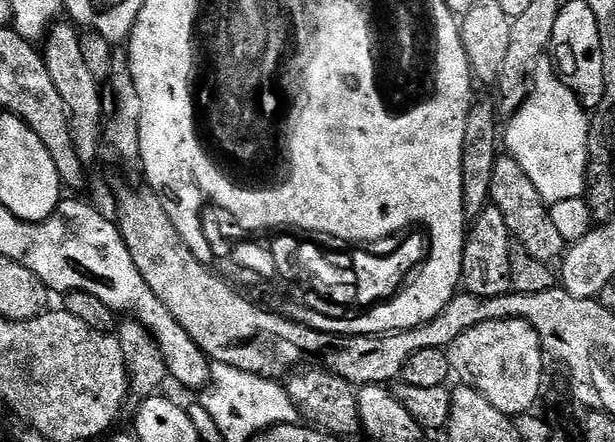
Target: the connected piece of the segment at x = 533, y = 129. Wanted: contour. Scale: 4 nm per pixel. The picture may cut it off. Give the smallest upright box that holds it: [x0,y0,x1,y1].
[505,56,592,203]

